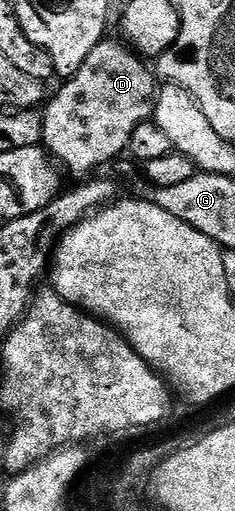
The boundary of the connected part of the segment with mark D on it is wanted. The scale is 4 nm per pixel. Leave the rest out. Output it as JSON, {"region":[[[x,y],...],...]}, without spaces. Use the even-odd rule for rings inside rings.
{"region":[[[105,38],[98,46],[94,46],[94,50],[90,50],[90,58],[86,58],[86,62],[82,62],[79,70],[61,83],[64,85],[57,90],[53,100],[51,97],[47,101],[42,112],[44,118],[43,147],[53,161],[61,165],[64,163],[74,175],[80,176],[76,178],[87,177],[90,174],[87,172],[100,168],[103,164],[111,165],[127,149],[130,134],[134,134],[134,126],[149,123],[156,111],[157,73],[132,48],[125,46],[119,39],[117,40]]]}

